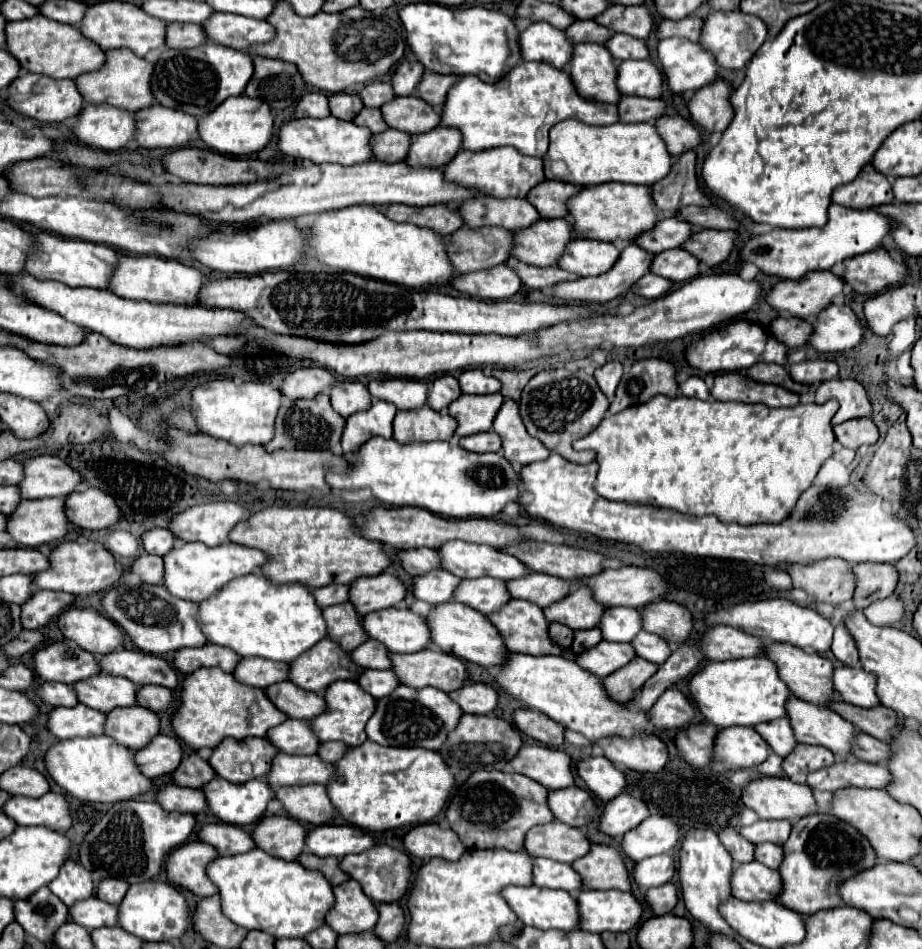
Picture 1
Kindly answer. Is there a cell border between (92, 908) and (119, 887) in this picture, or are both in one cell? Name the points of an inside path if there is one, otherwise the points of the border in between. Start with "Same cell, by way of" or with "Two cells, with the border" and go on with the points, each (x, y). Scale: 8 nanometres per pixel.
Two cells, with the border (95, 896), (98, 897), (99, 900), (105, 901), (107, 904), (118, 906)

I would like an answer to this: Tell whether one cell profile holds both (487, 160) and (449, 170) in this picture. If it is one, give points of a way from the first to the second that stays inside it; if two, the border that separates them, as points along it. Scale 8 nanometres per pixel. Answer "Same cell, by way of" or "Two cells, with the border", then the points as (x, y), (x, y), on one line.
Same cell, by way of (468, 166)

